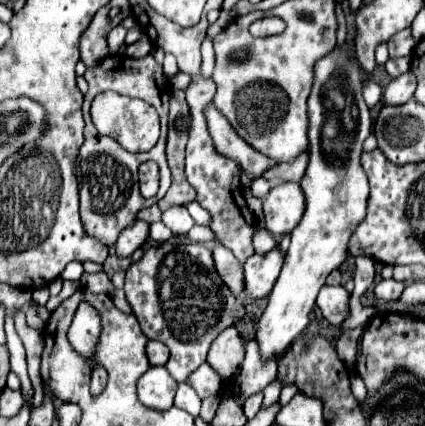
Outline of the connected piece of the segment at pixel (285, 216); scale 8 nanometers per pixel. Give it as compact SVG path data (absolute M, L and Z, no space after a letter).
M296 182L278 184L264 198L266 228L276 238L290 234L292 228L300 222L302 214L304 214L304 194L300 184Z

